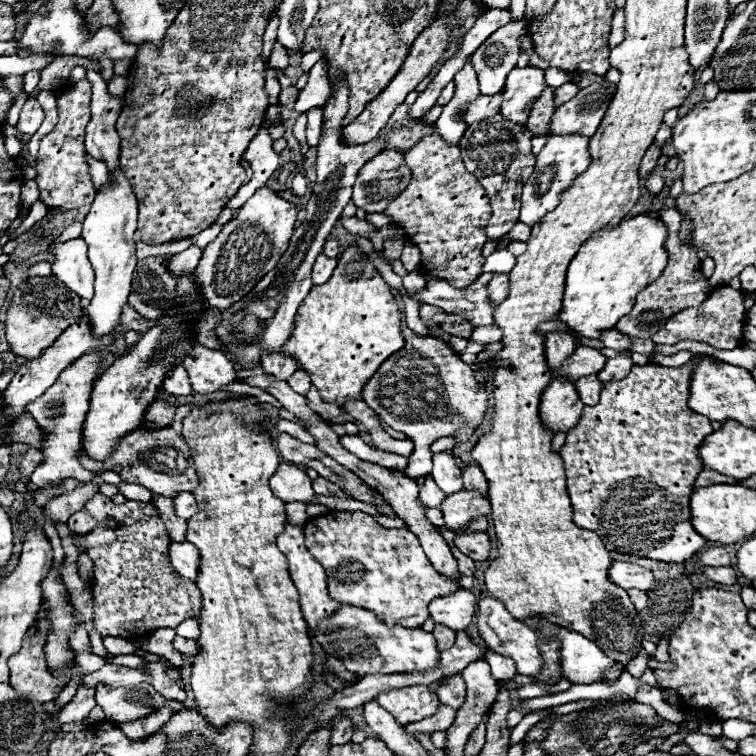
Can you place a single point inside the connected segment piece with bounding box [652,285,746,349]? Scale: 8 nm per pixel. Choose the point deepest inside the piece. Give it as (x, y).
(718, 321)

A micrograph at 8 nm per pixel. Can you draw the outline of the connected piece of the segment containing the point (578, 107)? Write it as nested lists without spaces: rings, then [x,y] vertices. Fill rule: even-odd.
[[[610,81],[592,83],[580,89],[574,99],[570,99],[566,105],[560,105],[554,111],[548,127],[548,135],[578,133],[584,137],[592,137],[614,93],[616,93],[616,85],[612,85]]]

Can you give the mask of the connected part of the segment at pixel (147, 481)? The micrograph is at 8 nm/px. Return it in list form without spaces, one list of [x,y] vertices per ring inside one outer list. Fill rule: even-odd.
[[[138,427],[136,431],[126,435],[118,445],[118,449],[110,455],[110,459],[102,463],[90,459],[86,453],[80,453],[78,459],[82,467],[88,471],[94,471],[94,473],[116,471],[122,481],[142,485],[148,491],[164,497],[176,497],[180,491],[194,491],[198,487],[198,475],[192,465],[192,455],[184,439],[172,427],[164,427],[158,431],[146,431]]]

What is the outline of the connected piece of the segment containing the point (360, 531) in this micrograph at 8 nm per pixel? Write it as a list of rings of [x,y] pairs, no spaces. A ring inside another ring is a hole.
[[[328,511],[322,517],[308,519],[304,535],[308,551],[326,571],[330,597],[338,603],[370,609],[386,625],[422,627],[428,619],[430,601],[458,589],[454,581],[448,581],[430,565],[414,533],[408,529],[384,529],[368,513]]]

